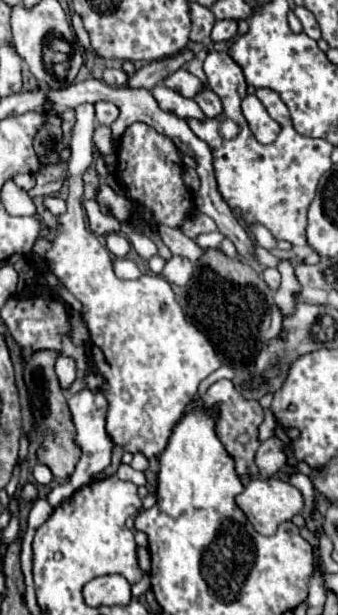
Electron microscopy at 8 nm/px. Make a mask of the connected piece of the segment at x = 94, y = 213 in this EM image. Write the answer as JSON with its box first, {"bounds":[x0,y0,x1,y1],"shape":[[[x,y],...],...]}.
{"bounds":[82,199,120,235],"shape":[[[94,199],[82,202],[86,212],[91,231],[98,235],[107,235],[114,230],[120,231],[120,223],[113,217],[103,215]]]}

